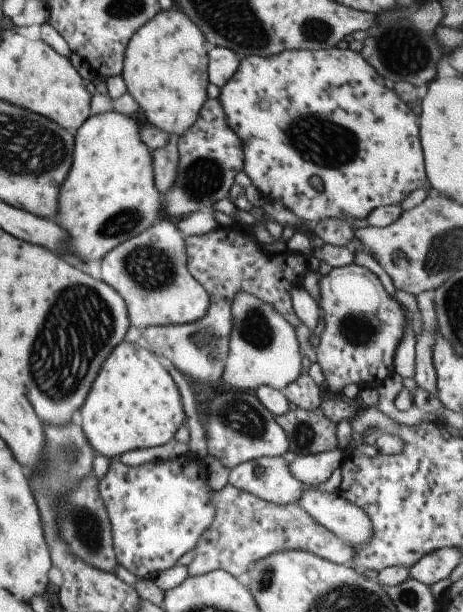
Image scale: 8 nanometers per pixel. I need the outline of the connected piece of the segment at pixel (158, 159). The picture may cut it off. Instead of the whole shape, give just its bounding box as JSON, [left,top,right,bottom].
[151,133,178,194]

